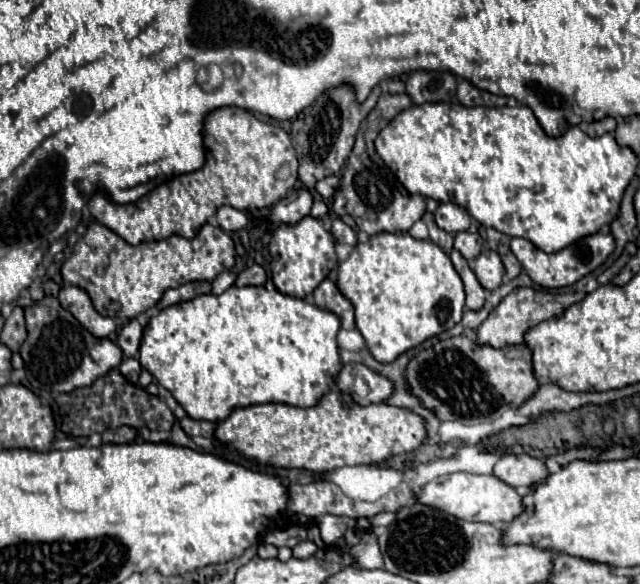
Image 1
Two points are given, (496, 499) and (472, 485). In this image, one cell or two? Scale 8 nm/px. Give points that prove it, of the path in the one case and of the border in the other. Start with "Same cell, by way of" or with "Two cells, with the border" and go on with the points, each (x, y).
Same cell, by way of (480, 496)

